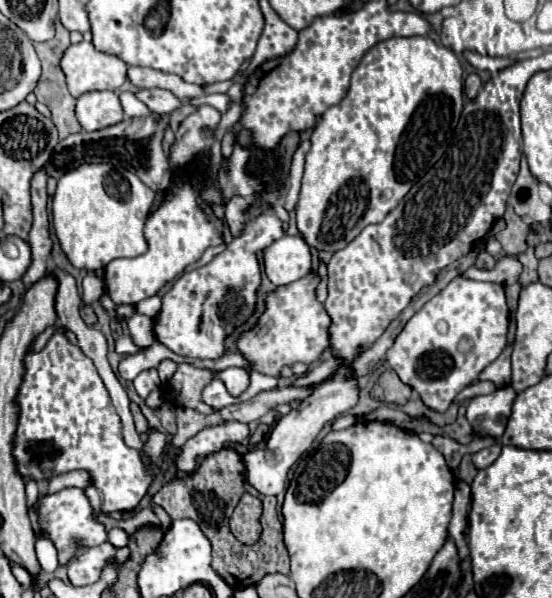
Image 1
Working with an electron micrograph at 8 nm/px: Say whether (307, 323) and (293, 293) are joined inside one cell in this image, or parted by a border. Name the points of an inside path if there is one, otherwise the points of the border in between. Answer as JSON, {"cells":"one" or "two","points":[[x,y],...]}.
{"cells":"one","points":[[296,308]]}

